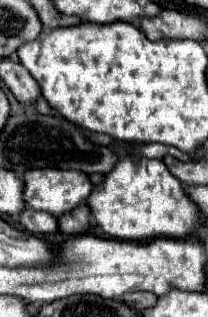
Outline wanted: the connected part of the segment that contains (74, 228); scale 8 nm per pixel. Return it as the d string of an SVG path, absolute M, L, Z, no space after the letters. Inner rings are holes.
M81 204L73 212L69 212L69 214L65 214L65 216L59 218L59 228L61 228L61 232L73 234L73 236L85 234L91 228L91 218L93 216L91 216L89 206Z

